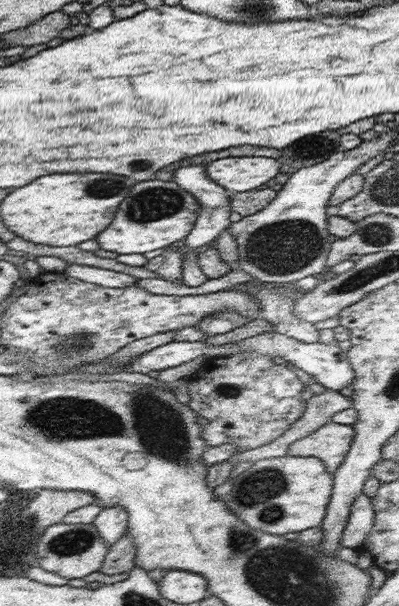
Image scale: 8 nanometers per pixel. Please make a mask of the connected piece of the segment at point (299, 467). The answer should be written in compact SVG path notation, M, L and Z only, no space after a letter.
M271 457L254 463L233 478L231 491L225 495L226 506L251 529L273 535L299 533L322 525L331 499L334 477L318 457Z

